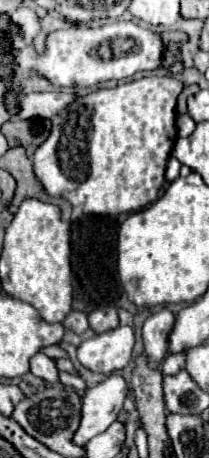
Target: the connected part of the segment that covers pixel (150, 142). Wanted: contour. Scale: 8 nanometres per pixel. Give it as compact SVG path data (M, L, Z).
M150 76L124 86L82 94L72 106L68 106L68 110L52 120L50 136L34 152L34 174L44 190L54 198L64 198L72 206L80 206L86 214L120 216L152 204L164 184L166 160L176 140L174 108L182 88L182 82L174 76Z

